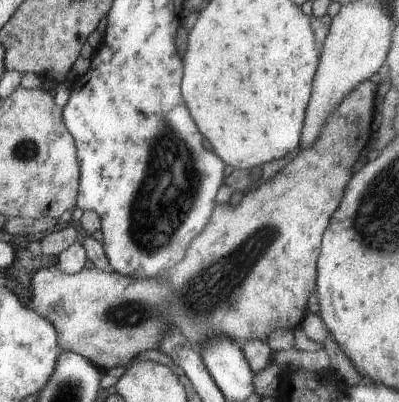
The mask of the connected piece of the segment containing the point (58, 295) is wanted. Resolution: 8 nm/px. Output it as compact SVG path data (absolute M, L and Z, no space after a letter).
M370 79L357 84L345 96L345 99L338 105L338 108L335 108L335 111L328 117L318 140L306 150L300 151L298 156L289 164L286 164L286 166L274 176L273 180L261 185L256 184L252 191L246 191L243 199L236 206L231 206L230 203L215 206L209 223L205 226L205 230L203 229L198 236L195 236L190 246L186 249L184 262L178 261L178 264L174 266L174 268L170 268L170 270L167 270L162 276L150 279L135 279L116 271L106 272L98 270L96 267L93 269L86 269L84 267L80 272L73 275L63 273L56 267L48 270L40 269L36 272L32 277L31 286L33 309L54 325L54 328L58 331L57 341L61 350L81 354L92 362L95 362L102 371L105 372L108 369L128 364L128 362L134 360L140 352L144 352L144 350L158 350L159 342L162 340L165 332L174 327L178 327L183 332L183 335L191 342L191 346L196 350L201 348L201 342L204 339L213 337L214 335L224 335L240 343L250 339L258 339L267 342L267 336L273 330L287 328L293 331L298 328L308 313L308 298L310 298L310 294L314 293L317 289L317 260L321 251L321 240L324 231L346 192L347 184L353 177L352 167L360 158L362 149L367 146L368 142L371 141L373 137L370 126L377 109L374 103L378 91L377 87L377 84L370 81Z

